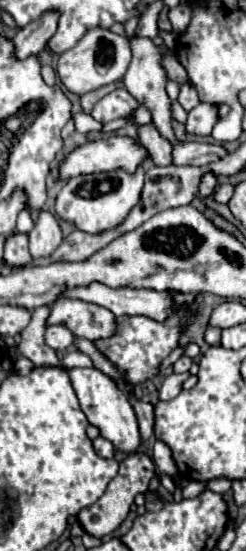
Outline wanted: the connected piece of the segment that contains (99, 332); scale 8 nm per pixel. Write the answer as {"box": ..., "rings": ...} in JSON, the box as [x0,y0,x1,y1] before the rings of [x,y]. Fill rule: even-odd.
{"box":[48,299,116,341],"rings":[[[58,299],[52,305],[48,325],[62,323],[76,337],[90,341],[110,339],[116,335],[116,317],[106,307],[96,307],[94,303],[84,303],[82,299]]]}

